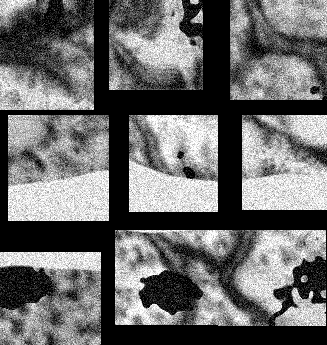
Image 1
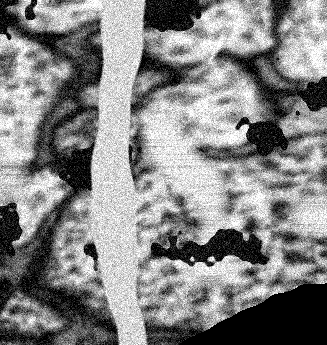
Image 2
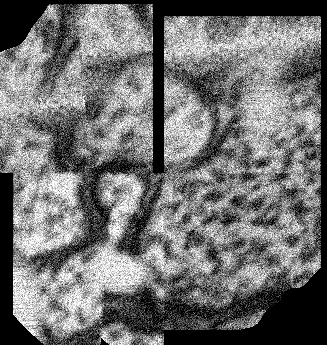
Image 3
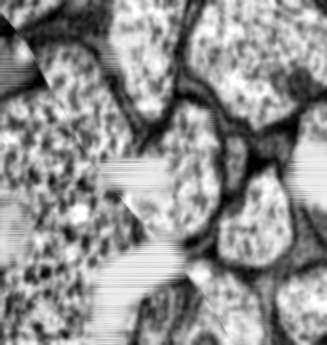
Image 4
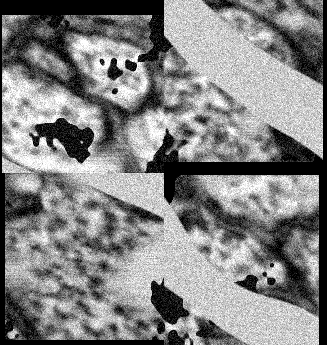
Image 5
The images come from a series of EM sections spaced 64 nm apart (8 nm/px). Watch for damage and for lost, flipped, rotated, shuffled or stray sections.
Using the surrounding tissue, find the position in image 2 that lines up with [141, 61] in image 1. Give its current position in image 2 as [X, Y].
[291, 79]

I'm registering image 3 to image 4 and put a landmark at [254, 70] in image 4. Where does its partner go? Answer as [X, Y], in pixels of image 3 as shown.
[39, 177]

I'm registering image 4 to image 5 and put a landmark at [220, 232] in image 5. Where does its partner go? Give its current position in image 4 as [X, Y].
[166, 45]

